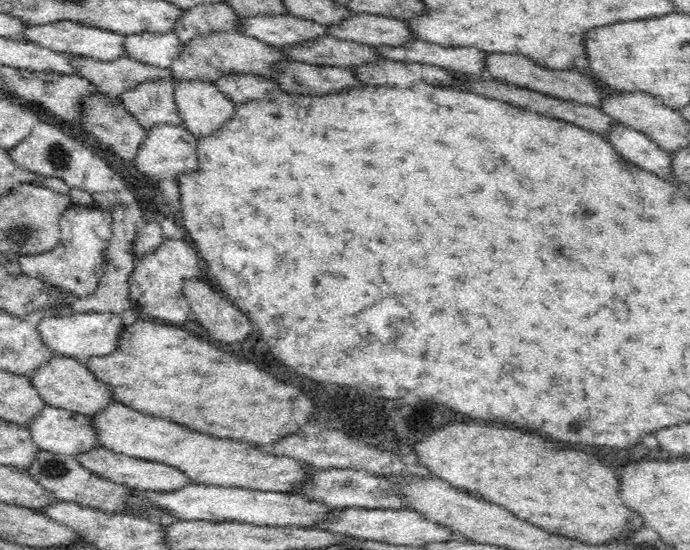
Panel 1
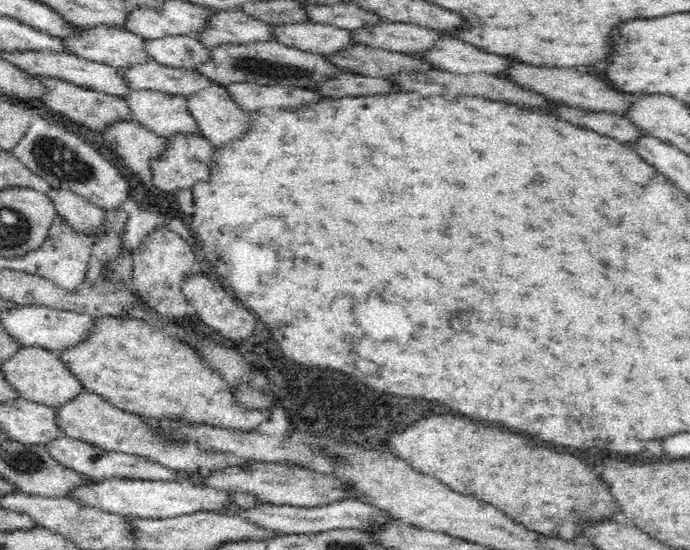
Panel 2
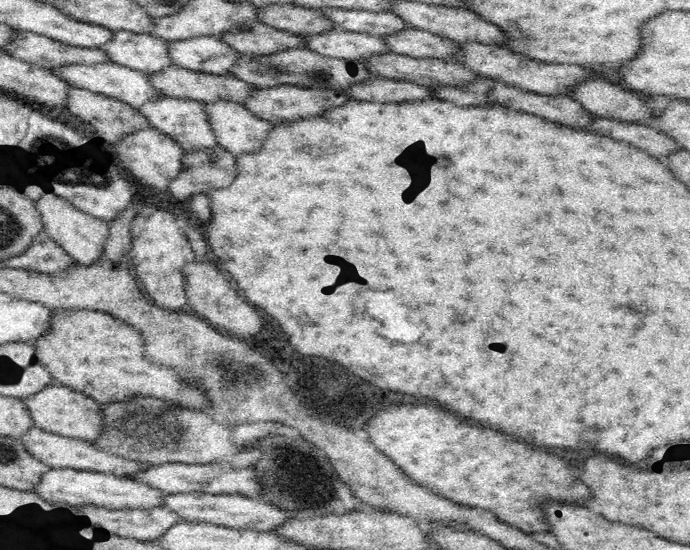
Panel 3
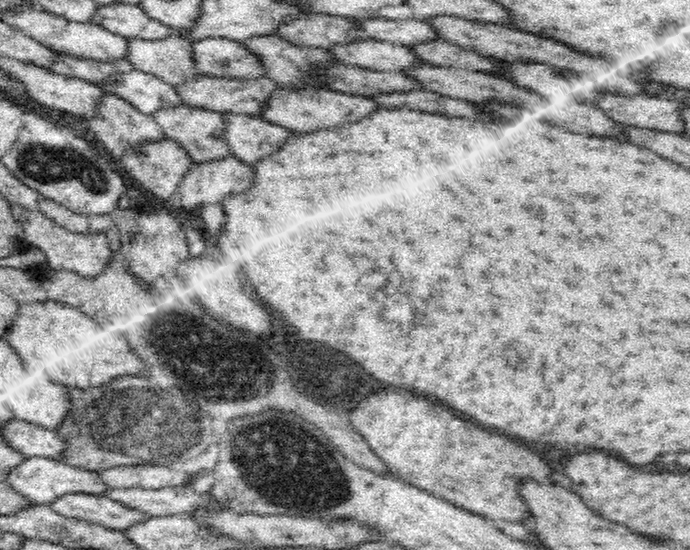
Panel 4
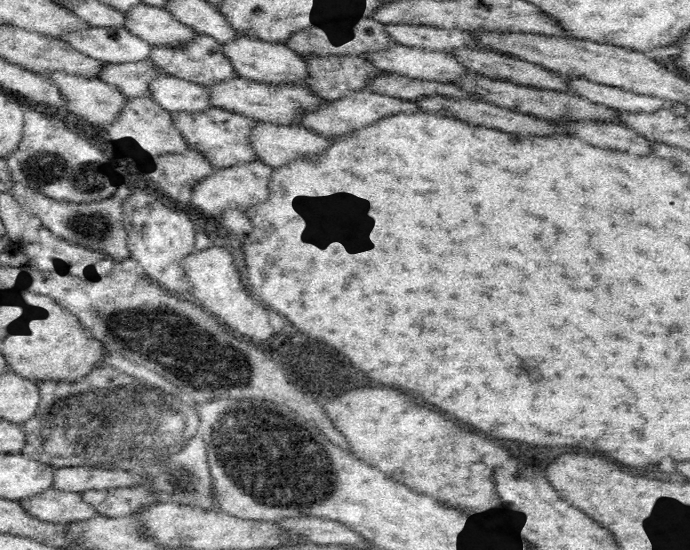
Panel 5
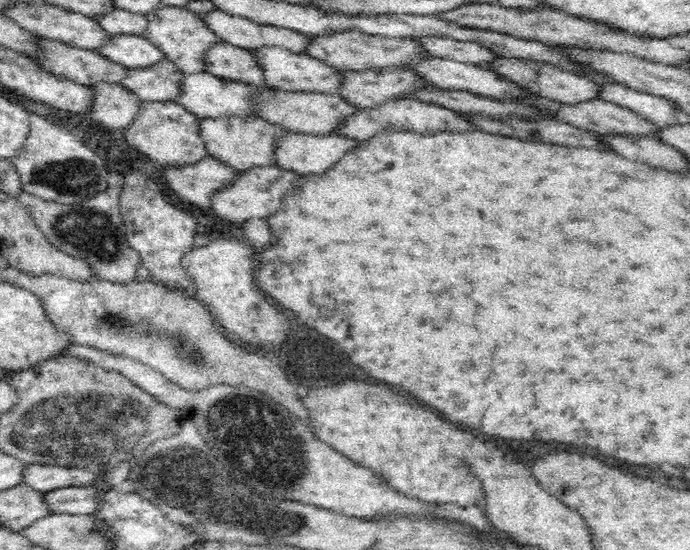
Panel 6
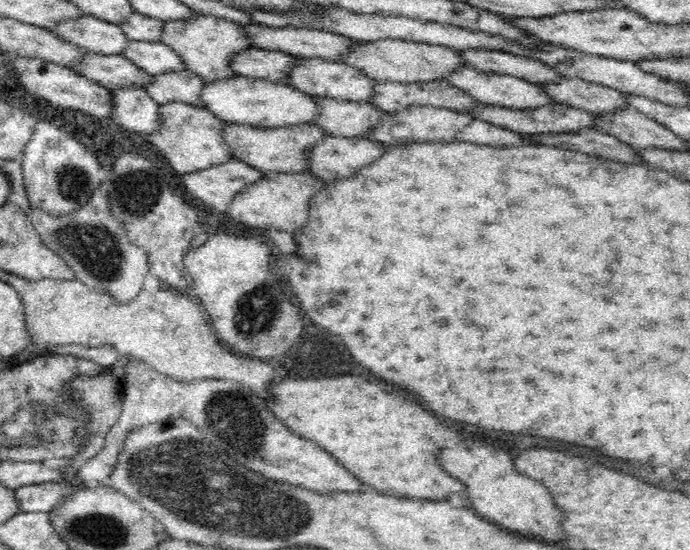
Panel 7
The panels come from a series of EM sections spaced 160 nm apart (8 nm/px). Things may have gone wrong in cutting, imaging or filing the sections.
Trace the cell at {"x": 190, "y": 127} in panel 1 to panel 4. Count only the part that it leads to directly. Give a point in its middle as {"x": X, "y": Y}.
{"x": 249, "y": 137}

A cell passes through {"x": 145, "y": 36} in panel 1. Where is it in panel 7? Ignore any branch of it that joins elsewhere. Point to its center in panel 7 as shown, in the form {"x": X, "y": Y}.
{"x": 319, "y": 78}

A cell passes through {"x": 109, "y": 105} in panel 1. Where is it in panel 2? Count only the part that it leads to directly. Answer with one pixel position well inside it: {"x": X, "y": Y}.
{"x": 136, "y": 146}

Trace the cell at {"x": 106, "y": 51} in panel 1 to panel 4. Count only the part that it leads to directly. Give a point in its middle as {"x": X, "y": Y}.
{"x": 171, "y": 59}

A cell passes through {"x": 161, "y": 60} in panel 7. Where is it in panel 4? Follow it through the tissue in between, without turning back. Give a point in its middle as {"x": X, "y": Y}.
{"x": 84, "y": 40}

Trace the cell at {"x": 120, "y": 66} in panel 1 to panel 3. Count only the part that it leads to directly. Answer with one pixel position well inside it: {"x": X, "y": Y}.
{"x": 173, "y": 82}

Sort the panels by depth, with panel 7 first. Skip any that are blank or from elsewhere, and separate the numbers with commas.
7, 6, 5, 4, 3, 2, 1

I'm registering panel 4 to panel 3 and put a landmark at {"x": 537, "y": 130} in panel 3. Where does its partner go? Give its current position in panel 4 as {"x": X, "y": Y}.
{"x": 540, "y": 125}

